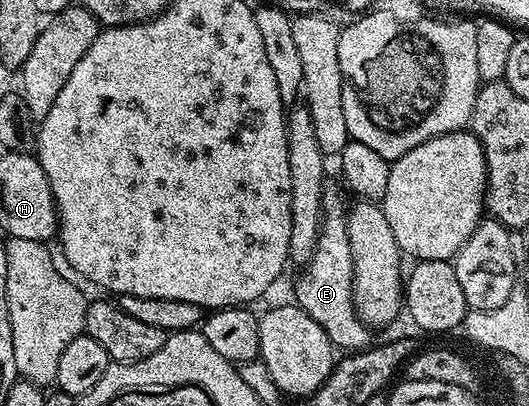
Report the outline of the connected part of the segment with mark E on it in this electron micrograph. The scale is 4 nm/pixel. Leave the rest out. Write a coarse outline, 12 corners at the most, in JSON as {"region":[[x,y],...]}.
{"region":[[325,177],[320,239],[294,302],[333,347],[355,352],[370,330],[352,303],[346,190]]}

